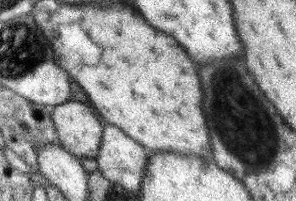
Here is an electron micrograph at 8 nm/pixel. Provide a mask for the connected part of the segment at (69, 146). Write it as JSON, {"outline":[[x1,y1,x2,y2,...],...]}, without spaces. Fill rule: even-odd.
{"outline":[[67,100,53,106,50,116,60,146,67,153,78,159,96,159,102,126,89,107]]}

